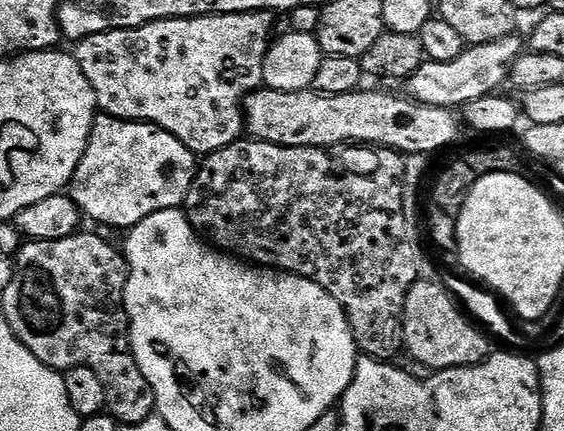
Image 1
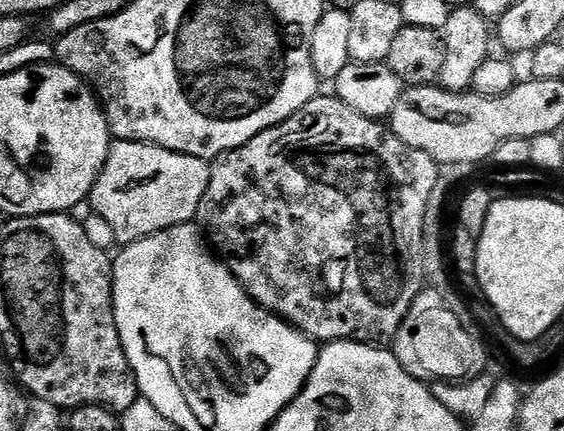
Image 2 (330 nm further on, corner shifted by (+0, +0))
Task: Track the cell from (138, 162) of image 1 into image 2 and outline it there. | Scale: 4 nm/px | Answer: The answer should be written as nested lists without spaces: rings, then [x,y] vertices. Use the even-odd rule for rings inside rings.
[[[116,140],[109,147],[104,169],[90,193],[90,205],[108,223],[117,245],[127,246],[147,236],[158,234],[167,228],[196,220],[200,200],[206,194],[212,169],[209,161],[187,156],[181,152],[171,152],[159,148],[157,144],[142,144],[139,140]]]

